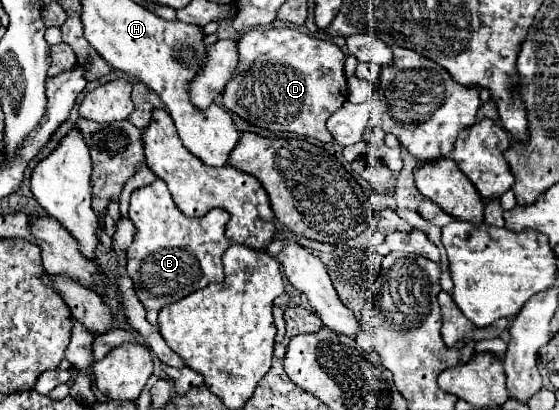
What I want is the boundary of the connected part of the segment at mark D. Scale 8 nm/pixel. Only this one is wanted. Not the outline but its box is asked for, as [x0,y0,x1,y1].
[222,27,348,143]

